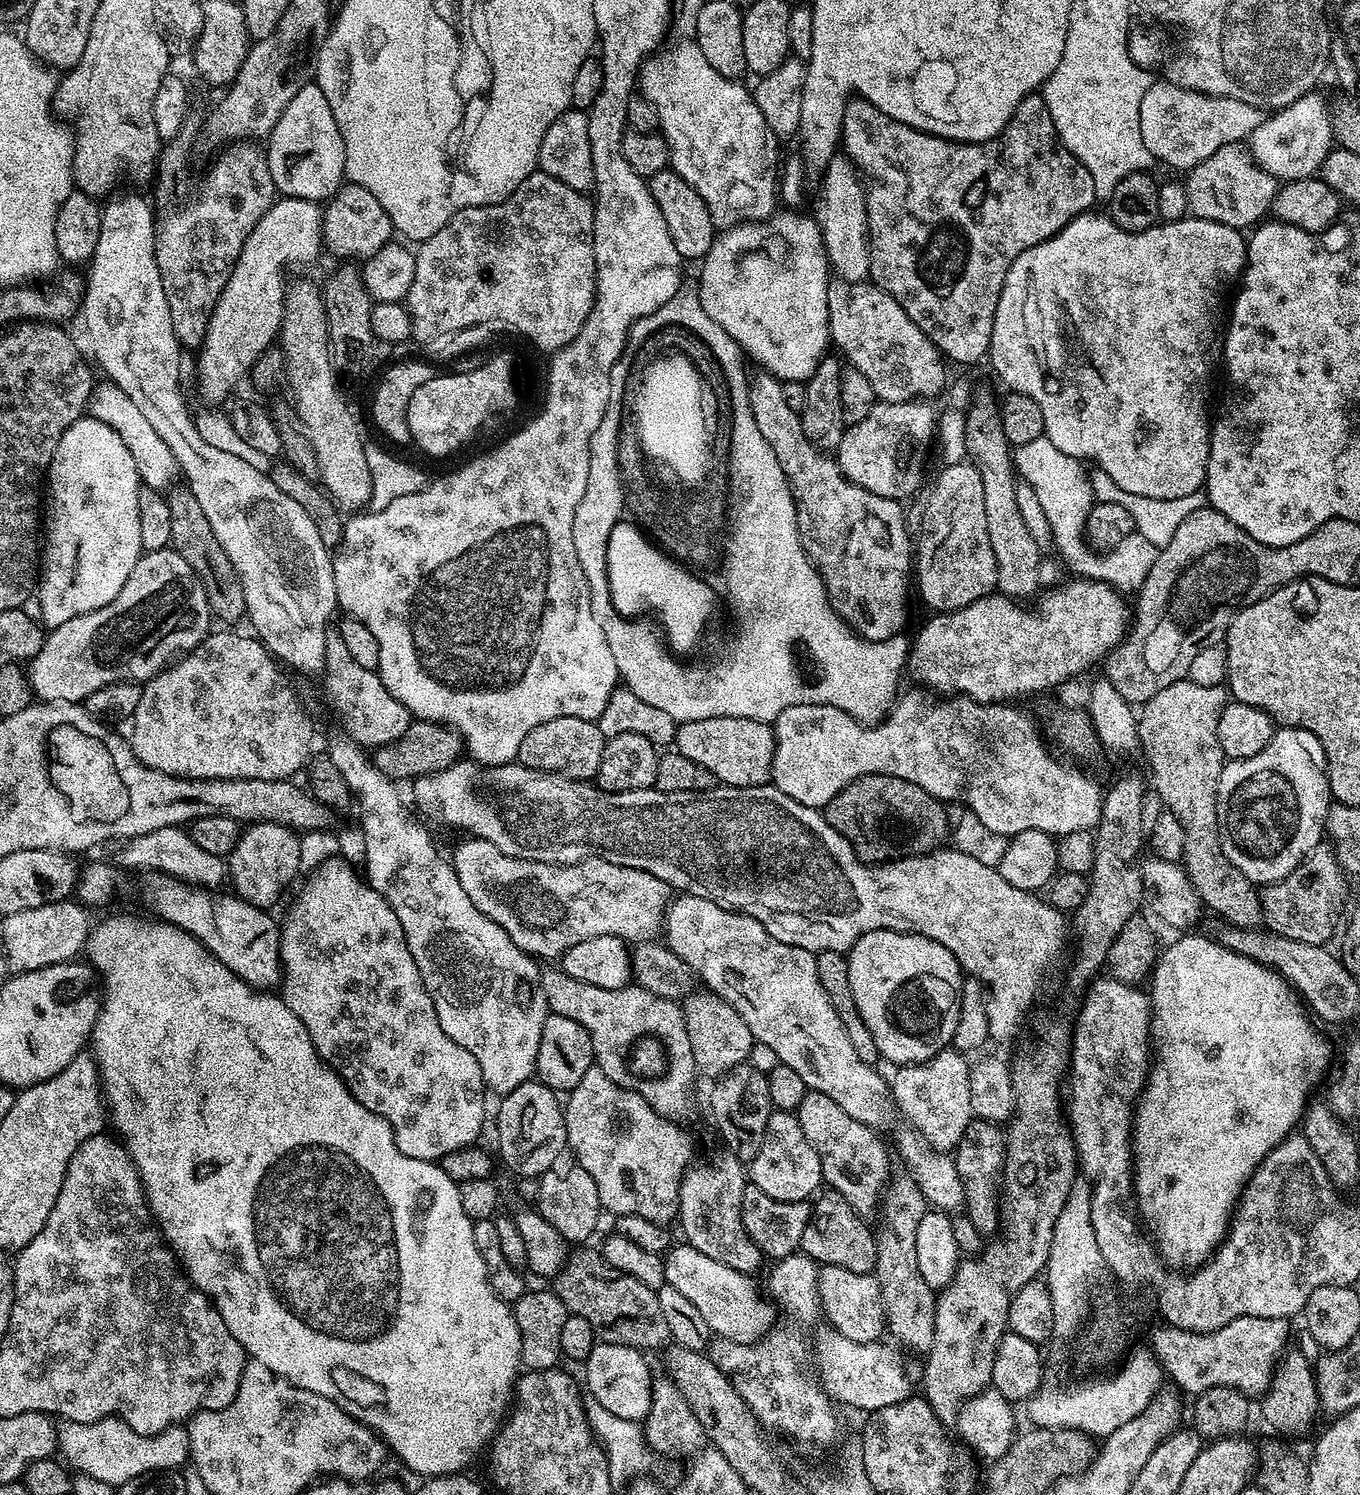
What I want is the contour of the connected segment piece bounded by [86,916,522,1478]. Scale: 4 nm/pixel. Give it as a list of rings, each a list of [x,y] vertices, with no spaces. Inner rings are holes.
[[[116,916],[116,917],[114,917],[114,918],[113,918],[113,920],[104,920],[104,921],[102,921],[102,922],[101,922],[101,924],[100,924],[100,925],[98,925],[98,926],[97,926],[97,928],[96,928],[96,925],[95,925],[95,927],[93,927],[93,928],[92,928],[92,929],[91,929],[91,932],[90,932],[90,935],[89,935],[89,938],[88,938],[88,942],[87,942],[87,945],[86,945],[86,960],[87,960],[87,963],[89,963],[89,964],[91,964],[91,965],[92,965],[92,967],[93,967],[93,968],[95,968],[95,969],[96,969],[96,971],[97,971],[97,973],[98,973],[98,976],[99,976],[99,979],[100,979],[100,980],[101,980],[101,981],[102,981],[102,1007],[101,1007],[101,1009],[100,1009],[100,1013],[99,1013],[99,1014],[98,1014],[98,1018],[97,1018],[97,1019],[96,1019],[96,1021],[95,1021],[95,1022],[94,1022],[94,1026],[93,1026],[93,1027],[92,1027],[92,1038],[91,1038],[91,1044],[90,1044],[90,1055],[91,1055],[91,1056],[92,1056],[92,1057],[94,1057],[94,1059],[96,1059],[96,1067],[97,1067],[97,1068],[99,1068],[99,1070],[100,1070],[100,1082],[101,1082],[101,1085],[102,1085],[102,1095],[103,1095],[103,1097],[104,1097],[104,1103],[105,1103],[105,1105],[106,1105],[106,1108],[107,1108],[107,1111],[108,1111],[108,1112],[109,1112],[109,1113],[110,1113],[110,1124],[111,1124],[111,1127],[112,1127],[112,1124],[113,1124],[113,1126],[114,1126],[114,1127],[116,1127],[116,1129],[114,1129],[114,1132],[115,1132],[115,1135],[116,1135],[116,1136],[117,1136],[117,1137],[119,1137],[119,1139],[120,1139],[120,1140],[121,1140],[121,1141],[122,1141],[122,1143],[123,1143],[123,1145],[124,1145],[124,1149],[126,1149],[126,1150],[127,1150],[127,1151],[128,1151],[128,1153],[129,1153],[129,1154],[130,1154],[130,1158],[131,1158],[131,1159],[132,1159],[132,1161],[133,1161],[133,1162],[134,1162],[134,1166],[135,1166],[135,1167],[136,1167],[136,1170],[137,1170],[137,1172],[138,1172],[138,1174],[139,1174],[139,1175],[140,1175],[140,1181],[141,1181],[141,1182],[142,1182],[142,1186],[143,1186],[143,1187],[144,1187],[144,1196],[145,1196],[145,1197],[146,1197],[146,1198],[147,1198],[147,1200],[148,1200],[148,1208],[149,1208],[149,1210],[151,1210],[151,1212],[152,1212],[152,1217],[153,1217],[153,1218],[154,1218],[154,1219],[156,1219],[156,1223],[157,1223],[157,1224],[159,1224],[159,1225],[160,1225],[160,1230],[161,1230],[161,1232],[163,1232],[163,1234],[164,1234],[164,1239],[165,1239],[165,1241],[167,1241],[167,1243],[168,1243],[168,1244],[169,1244],[169,1245],[170,1245],[170,1247],[171,1247],[171,1249],[172,1249],[172,1251],[173,1251],[173,1252],[175,1252],[175,1254],[176,1254],[176,1259],[177,1259],[177,1261],[178,1261],[178,1263],[179,1263],[179,1265],[180,1265],[180,1267],[181,1267],[181,1269],[182,1269],[182,1271],[183,1271],[183,1273],[184,1273],[184,1275],[185,1275],[185,1276],[187,1276],[187,1278],[188,1278],[188,1280],[189,1280],[189,1282],[191,1282],[191,1283],[192,1283],[192,1286],[193,1286],[193,1287],[194,1287],[194,1288],[196,1288],[196,1289],[197,1289],[197,1290],[199,1290],[199,1292],[201,1292],[201,1293],[202,1293],[202,1294],[206,1294],[206,1295],[207,1295],[207,1296],[208,1296],[208,1298],[209,1298],[209,1300],[211,1300],[211,1301],[212,1301],[212,1305],[213,1305],[213,1306],[215,1306],[215,1307],[216,1307],[216,1309],[217,1309],[217,1310],[218,1310],[218,1314],[222,1314],[222,1322],[226,1322],[226,1330],[230,1330],[230,1334],[234,1334],[234,1338],[238,1338],[238,1342],[239,1342],[239,1343],[240,1343],[240,1344],[241,1344],[241,1345],[242,1345],[242,1346],[243,1346],[243,1348],[244,1348],[244,1350],[245,1350],[245,1353],[247,1353],[247,1355],[248,1355],[248,1356],[249,1356],[249,1357],[251,1357],[251,1359],[254,1359],[254,1360],[257,1360],[257,1361],[258,1361],[258,1362],[262,1362],[262,1366],[270,1366],[270,1370],[274,1370],[274,1374],[278,1374],[278,1375],[279,1375],[279,1376],[281,1376],[281,1377],[282,1377],[282,1378],[286,1378],[286,1379],[287,1379],[287,1380],[288,1380],[288,1381],[289,1381],[289,1382],[291,1382],[291,1383],[292,1383],[292,1384],[293,1384],[293,1385],[294,1385],[294,1386],[298,1386],[298,1387],[299,1387],[299,1388],[301,1388],[301,1389],[302,1389],[302,1390],[310,1390],[310,1391],[311,1391],[311,1392],[313,1392],[313,1393],[314,1393],[314,1394],[322,1394],[322,1395],[323,1395],[323,1396],[325,1396],[325,1397],[326,1397],[326,1398],[330,1398],[330,1399],[331,1399],[331,1400],[334,1400],[334,1401],[337,1401],[337,1402],[343,1402],[343,1403],[344,1403],[344,1404],[345,1404],[345,1405],[347,1405],[347,1410],[348,1410],[348,1412],[349,1412],[349,1413],[350,1413],[350,1414],[351,1414],[351,1416],[352,1416],[352,1417],[353,1417],[353,1418],[355,1418],[355,1420],[361,1420],[361,1422],[362,1422],[362,1423],[363,1423],[363,1424],[364,1424],[364,1425],[365,1425],[365,1426],[367,1426],[367,1427],[368,1427],[368,1428],[372,1428],[372,1429],[373,1429],[373,1430],[374,1430],[374,1431],[375,1431],[375,1432],[377,1432],[377,1433],[378,1433],[378,1435],[379,1435],[379,1436],[380,1436],[380,1438],[381,1438],[381,1440],[383,1440],[383,1441],[384,1441],[384,1443],[385,1443],[385,1445],[386,1445],[386,1448],[387,1448],[387,1451],[388,1451],[388,1452],[389,1452],[389,1453],[391,1453],[391,1455],[392,1455],[392,1452],[393,1452],[393,1454],[394,1454],[394,1455],[396,1455],[396,1456],[397,1456],[397,1458],[398,1458],[398,1459],[400,1459],[400,1460],[401,1460],[401,1462],[402,1462],[402,1463],[404,1463],[404,1464],[405,1464],[405,1466],[406,1466],[406,1467],[408,1467],[408,1468],[409,1468],[409,1470],[410,1470],[410,1471],[412,1471],[412,1472],[417,1472],[417,1474],[418,1474],[418,1475],[420,1475],[420,1478],[431,1478],[431,1477],[434,1477],[434,1476],[450,1476],[450,1475],[453,1475],[453,1474],[460,1474],[460,1473],[463,1473],[463,1472],[464,1472],[464,1471],[465,1471],[465,1469],[467,1469],[467,1468],[464,1468],[464,1467],[466,1467],[466,1466],[467,1466],[467,1464],[472,1464],[472,1463],[474,1463],[474,1462],[475,1462],[475,1460],[476,1460],[476,1455],[478,1455],[478,1454],[479,1454],[479,1452],[480,1452],[480,1451],[482,1451],[482,1450],[483,1450],[483,1448],[484,1448],[484,1451],[485,1451],[485,1449],[487,1449],[487,1448],[488,1448],[488,1447],[489,1447],[489,1445],[491,1445],[491,1443],[492,1443],[492,1441],[493,1441],[493,1439],[494,1439],[494,1437],[495,1437],[495,1435],[496,1435],[496,1433],[497,1433],[497,1432],[499,1432],[499,1431],[500,1431],[500,1425],[501,1425],[501,1423],[502,1423],[502,1421],[503,1421],[503,1420],[504,1420],[504,1419],[505,1419],[505,1416],[506,1416],[506,1413],[507,1413],[507,1412],[508,1412],[508,1411],[509,1411],[509,1408],[510,1408],[510,1405],[511,1405],[511,1404],[512,1404],[512,1403],[513,1403],[513,1400],[514,1400],[514,1385],[515,1385],[515,1383],[516,1383],[516,1381],[517,1381],[517,1379],[518,1379],[518,1373],[519,1373],[519,1372],[520,1372],[520,1371],[521,1371],[521,1368],[522,1368],[522,1365],[521,1365],[521,1363],[520,1363],[520,1335],[519,1335],[519,1334],[518,1334],[518,1322],[517,1322],[517,1321],[516,1321],[516,1314],[515,1314],[515,1311],[513,1311],[513,1309],[512,1309],[512,1308],[511,1308],[511,1307],[510,1307],[510,1306],[509,1306],[509,1305],[508,1305],[508,1303],[506,1303],[506,1301],[505,1301],[505,1300],[503,1300],[503,1299],[502,1299],[502,1298],[498,1298],[498,1294],[494,1294],[494,1290],[493,1290],[493,1289],[492,1289],[492,1287],[491,1287],[491,1286],[490,1286],[490,1282],[489,1282],[489,1281],[488,1281],[488,1267],[487,1267],[487,1266],[486,1266],[486,1262],[485,1262],[485,1261],[484,1261],[484,1259],[483,1259],[483,1258],[482,1258],[482,1254],[481,1254],[481,1253],[480,1253],[480,1251],[479,1251],[479,1250],[478,1250],[478,1246],[477,1246],[477,1245],[476,1245],[476,1243],[475,1243],[475,1242],[474,1242],[474,1230],[473,1230],[473,1229],[472,1229],[472,1225],[473,1225],[473,1223],[474,1223],[474,1221],[473,1221],[473,1220],[471,1220],[471,1219],[470,1219],[470,1217],[468,1217],[468,1215],[467,1215],[467,1214],[466,1214],[466,1210],[462,1210],[462,1198],[461,1198],[461,1197],[460,1197],[460,1186],[459,1186],[459,1183],[456,1183],[456,1182],[455,1182],[455,1181],[453,1181],[453,1180],[451,1180],[451,1179],[450,1179],[450,1178],[449,1178],[449,1177],[448,1177],[448,1176],[447,1176],[447,1175],[446,1175],[446,1174],[445,1174],[445,1172],[444,1172],[444,1171],[443,1171],[443,1169],[442,1169],[442,1168],[441,1168],[441,1165],[440,1165],[440,1164],[439,1164],[439,1163],[436,1163],[436,1162],[433,1162],[433,1161],[431,1161],[431,1160],[419,1160],[419,1159],[418,1159],[418,1158],[410,1158],[410,1157],[409,1157],[409,1156],[404,1156],[404,1155],[403,1155],[403,1154],[402,1154],[402,1150],[398,1150],[398,1146],[397,1146],[397,1145],[396,1145],[396,1143],[395,1143],[395,1142],[394,1142],[394,1134],[393,1134],[393,1133],[392,1133],[392,1128],[391,1128],[391,1127],[390,1127],[390,1125],[389,1125],[389,1124],[388,1124],[388,1123],[387,1123],[387,1122],[386,1122],[386,1118],[382,1118],[382,1117],[381,1117],[381,1116],[379,1116],[379,1115],[378,1115],[378,1114],[374,1114],[374,1113],[373,1113],[373,1112],[371,1112],[371,1111],[370,1111],[370,1110],[366,1110],[366,1106],[362,1106],[362,1105],[361,1105],[361,1104],[359,1104],[359,1103],[358,1103],[358,1101],[357,1101],[357,1100],[356,1100],[356,1099],[355,1099],[355,1098],[354,1098],[354,1094],[353,1094],[353,1093],[352,1093],[352,1091],[351,1091],[351,1090],[350,1090],[350,1089],[349,1089],[349,1088],[348,1088],[348,1087],[347,1087],[347,1086],[346,1086],[346,1085],[344,1085],[344,1083],[343,1083],[343,1082],[342,1082],[342,1078],[341,1078],[341,1077],[340,1077],[340,1076],[339,1076],[339,1074],[337,1074],[337,1073],[336,1073],[336,1072],[335,1072],[335,1070],[333,1070],[333,1069],[332,1069],[332,1068],[329,1068],[329,1067],[328,1067],[328,1065],[327,1065],[327,1064],[325,1064],[325,1063],[324,1063],[324,1060],[323,1060],[323,1058],[322,1058],[322,1057],[320,1057],[320,1056],[319,1056],[319,1055],[318,1055],[318,1053],[316,1053],[316,1051],[315,1051],[315,1050],[314,1050],[314,1042],[313,1042],[313,1041],[312,1041],[312,1039],[311,1039],[311,1038],[310,1038],[310,1034],[309,1034],[309,1033],[308,1033],[308,1031],[307,1031],[307,1030],[306,1030],[306,1026],[305,1026],[305,1025],[304,1025],[304,1024],[301,1024],[301,1022],[300,1022],[300,1019],[298,1019],[298,1018],[297,1018],[297,1017],[296,1017],[296,1015],[295,1015],[295,1014],[294,1014],[294,1010],[290,1010],[290,1006],[286,1006],[286,1002],[285,1002],[285,1001],[284,1001],[284,999],[283,999],[283,998],[281,998],[281,997],[280,997],[280,996],[279,996],[279,995],[276,995],[276,994],[265,994],[265,993],[264,993],[264,992],[263,992],[263,991],[260,991],[260,990],[257,990],[257,989],[255,989],[255,988],[252,988],[252,987],[251,987],[251,986],[249,986],[249,984],[247,984],[247,983],[246,983],[246,982],[242,982],[242,978],[238,978],[238,974],[234,974],[234,970],[230,970],[230,969],[229,969],[229,968],[227,968],[227,967],[226,967],[226,966],[225,966],[225,964],[223,964],[223,963],[222,963],[222,962],[218,962],[218,958],[214,958],[214,954],[210,954],[210,950],[206,950],[206,949],[205,949],[205,948],[204,948],[204,946],[203,946],[203,944],[201,944],[201,943],[200,943],[200,941],[199,941],[199,940],[196,940],[196,939],[194,939],[194,938],[193,938],[193,936],[192,936],[192,935],[191,935],[191,934],[189,934],[189,933],[188,933],[188,932],[184,932],[184,931],[182,931],[182,929],[180,929],[180,928],[176,928],[176,927],[174,927],[174,926],[173,926],[173,924],[170,924],[170,923],[167,923],[167,922],[153,922],[153,921],[152,921],[152,920],[151,920],[151,919],[148,919],[148,920],[131,920],[131,918],[130,918],[130,917],[128,917],[128,916]]]

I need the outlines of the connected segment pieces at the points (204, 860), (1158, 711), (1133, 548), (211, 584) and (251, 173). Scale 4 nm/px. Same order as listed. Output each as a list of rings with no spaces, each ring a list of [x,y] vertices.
[[[166,826],[162,830],[150,830],[150,834],[138,834],[134,838],[115,841],[111,845],[111,863],[117,869],[149,868],[152,874],[177,876],[187,884],[195,884],[197,888],[223,889],[224,882],[229,879],[228,865],[225,857],[209,854],[206,850],[194,846],[191,831],[183,827]]]
[[[1186,679],[1174,682],[1174,686],[1166,686],[1166,690],[1158,690],[1158,694],[1154,694],[1154,698],[1150,698],[1139,709],[1138,719],[1139,724],[1137,726],[1137,738],[1139,740],[1139,751],[1144,752],[1144,756],[1148,759],[1148,768],[1152,771],[1152,780],[1150,776],[1151,787],[1158,794],[1158,798],[1161,799],[1163,807],[1167,811],[1176,816],[1178,822],[1181,823],[1185,830],[1185,850],[1182,859],[1182,867],[1185,874],[1190,878],[1190,882],[1194,886],[1198,895],[1200,895],[1201,905],[1205,909],[1208,908],[1212,912],[1217,912],[1224,920],[1229,920],[1229,925],[1238,928],[1260,928],[1262,924],[1262,917],[1260,914],[1260,893],[1254,887],[1251,880],[1246,878],[1246,874],[1242,874],[1242,870],[1238,870],[1238,866],[1234,866],[1230,862],[1230,858],[1226,858],[1222,854],[1222,846],[1220,845],[1220,835],[1218,834],[1218,814],[1216,813],[1216,799],[1218,798],[1218,778],[1222,774],[1226,763],[1226,757],[1222,746],[1218,746],[1218,718],[1222,718],[1222,710],[1230,702],[1230,693],[1227,687],[1224,686],[1198,686],[1194,681]]]
[[[1045,435],[1034,438],[1034,442],[1026,442],[1026,446],[1016,448],[1014,465],[1019,479],[1032,486],[1034,492],[1038,494],[1039,504],[1042,505],[1043,513],[1046,514],[1050,530],[1053,531],[1055,551],[1060,551],[1061,558],[1076,571],[1073,573],[1080,578],[1100,580],[1103,584],[1108,584],[1121,594],[1129,594],[1128,592],[1132,592],[1131,594],[1139,593],[1142,582],[1146,582],[1146,574],[1150,574],[1150,566],[1154,566],[1158,549],[1148,542],[1146,538],[1133,534],[1131,536],[1121,536],[1118,546],[1114,546],[1103,554],[1097,554],[1093,551],[1084,534],[1086,518],[1088,513],[1092,511],[1094,503],[1092,482],[1089,473],[1087,471],[1084,473],[1085,465],[1081,461],[1075,460],[1070,454],[1062,454],[1062,450],[1058,450],[1058,446],[1054,446],[1054,442],[1050,442]]]
[[[176,486],[167,493],[168,505],[170,506],[170,538],[173,552],[182,554],[186,558],[186,566],[194,570],[194,574],[202,582],[202,586],[208,595],[210,610],[221,625],[236,626],[239,620],[243,621],[246,616],[246,598],[242,590],[242,582],[238,578],[238,570],[234,570],[234,562],[222,550],[218,543],[218,537],[210,527],[209,520],[198,506],[194,494],[187,486]]]
[[[188,130],[181,131],[180,135],[175,136],[173,140],[167,141],[160,151],[158,161],[158,169],[160,168],[160,181],[156,184],[156,200],[154,199],[154,208],[158,213],[156,221],[156,261],[158,262],[158,270],[162,274],[162,290],[166,290],[166,306],[170,306],[170,322],[174,322],[174,334],[178,338],[178,342],[185,349],[199,349],[204,342],[204,335],[208,329],[210,322],[210,314],[214,310],[214,306],[218,302],[218,298],[222,294],[222,290],[226,286],[226,282],[230,278],[230,274],[234,270],[234,266],[238,262],[238,254],[242,254],[242,246],[246,242],[246,238],[250,234],[250,230],[254,230],[254,226],[258,226],[258,218],[262,218],[262,214],[266,214],[266,210],[270,210],[270,206],[277,199],[278,193],[274,186],[274,178],[270,178],[270,166],[268,165],[268,157],[263,147],[257,146],[252,142],[240,142],[235,146],[229,147],[225,156],[220,156],[208,168],[208,173],[200,180],[200,185],[196,188],[196,193],[185,202],[180,208],[180,200],[176,197],[176,187],[184,180],[184,167],[188,164],[188,159],[192,156],[192,136]]]

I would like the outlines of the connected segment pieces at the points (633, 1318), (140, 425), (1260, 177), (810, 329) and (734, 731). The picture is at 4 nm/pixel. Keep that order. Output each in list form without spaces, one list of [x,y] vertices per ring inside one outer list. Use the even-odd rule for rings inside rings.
[[[592,1246],[577,1247],[580,1249],[577,1252],[575,1249],[565,1260],[563,1268],[554,1277],[556,1296],[562,1298],[562,1302],[571,1315],[586,1318],[586,1322],[590,1322],[597,1333],[609,1344],[625,1344],[641,1350],[660,1347],[663,1349],[669,1343],[670,1337],[666,1318],[662,1318],[662,1310],[658,1310],[657,1289],[642,1286],[642,1282],[638,1282],[638,1278],[620,1272],[617,1268],[611,1268],[595,1247],[588,1247]]]
[[[103,382],[95,385],[92,398],[90,401],[90,414],[95,420],[106,422],[126,442],[126,450],[134,454],[136,468],[140,471],[140,479],[143,487],[154,488],[157,490],[168,490],[177,483],[178,465],[174,454],[170,452],[170,446],[158,438],[158,430],[150,426],[150,421],[138,411],[138,406],[122,394],[122,390],[114,383]],[[176,480],[176,481],[175,481]]]
[[[1243,143],[1227,144],[1222,146],[1222,150],[1214,150],[1206,162],[1198,162],[1198,166],[1194,166],[1187,176],[1191,215],[1199,220],[1222,222],[1241,230],[1259,225],[1269,215],[1278,187],[1276,177],[1256,164],[1251,151]]]
[[[780,210],[769,216],[767,220],[735,224],[733,228],[725,228],[717,235],[710,246],[710,250],[704,255],[699,268],[700,284],[698,283],[698,291],[702,302],[702,310],[706,310],[706,314],[710,318],[714,318],[714,322],[718,322],[718,326],[722,326],[722,330],[726,330],[726,334],[730,334],[734,338],[734,342],[740,344],[745,357],[749,361],[754,360],[760,364],[758,366],[763,371],[775,376],[781,382],[790,380],[808,381],[814,374],[818,362],[822,362],[830,352],[830,337],[828,335],[828,281],[830,279],[830,269],[828,267],[828,256],[824,252],[824,239],[820,236],[819,223],[813,217],[811,220],[810,217],[803,216],[800,210]]]
[[[733,716],[698,718],[685,720],[677,727],[674,748],[686,758],[690,758],[690,762],[710,770],[710,774],[714,774],[721,785],[730,788],[757,788],[771,781],[776,733],[771,723],[758,722],[754,718],[734,718]]]

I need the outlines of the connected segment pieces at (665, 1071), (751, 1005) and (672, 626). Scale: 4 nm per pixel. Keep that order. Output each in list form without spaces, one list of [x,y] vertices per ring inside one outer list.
[[[553,966],[553,968],[545,967],[540,973],[540,985],[544,991],[544,997],[548,1003],[548,1011],[551,1015],[561,1016],[562,1018],[574,1018],[574,1022],[578,1022],[578,1026],[582,1026],[588,1031],[590,1034],[590,1042],[592,1043],[595,1067],[600,1068],[602,1074],[606,1074],[606,1078],[610,1078],[610,1082],[614,1082],[623,1088],[629,1088],[631,1092],[642,1094],[642,1098],[646,1098],[646,1102],[650,1102],[652,1109],[662,1117],[680,1118],[676,1116],[684,1116],[687,1114],[688,1107],[692,1104],[692,1087],[696,1084],[698,1069],[694,1062],[694,1054],[690,1050],[690,1034],[686,1034],[684,1010],[677,1001],[667,1000],[658,994],[650,994],[650,990],[639,986],[629,986],[619,988],[618,990],[602,990],[602,986],[590,986],[590,982],[578,982],[578,978],[570,978],[570,974],[566,974],[563,968],[559,966]]]
[[[687,894],[677,895],[669,903],[668,910],[664,913],[662,936],[670,951],[678,954],[678,958],[682,958],[682,962],[686,967],[695,973],[699,979],[700,976],[704,979],[704,984],[708,987],[705,989],[709,993],[721,996],[739,1014],[742,1022],[746,1022],[746,1026],[750,1026],[750,1034],[752,1035],[753,1041],[757,1044],[770,1046],[770,1050],[774,1050],[777,1061],[781,1065],[794,1070],[794,1073],[802,1078],[808,1090],[826,1094],[826,1098],[834,1098],[834,1102],[838,1102],[838,1106],[842,1106],[842,1110],[846,1110],[846,1114],[850,1114],[850,1118],[858,1118],[858,1122],[862,1122],[866,1127],[873,1130],[884,1130],[884,1127],[891,1122],[892,1112],[894,1116],[894,1101],[892,1099],[889,1081],[885,1077],[883,1080],[876,1073],[877,1069],[873,1065],[864,1064],[862,1058],[858,1058],[858,1053],[855,1052],[854,1045],[850,1042],[850,1034],[846,1034],[846,1026],[842,1026],[842,1018],[838,1018],[838,1010],[834,1010],[834,1006],[830,1002],[826,990],[822,990],[822,982],[818,978],[815,952],[811,952],[805,948],[799,948],[798,946],[790,946],[786,942],[778,942],[778,938],[774,938],[774,934],[770,934],[770,930],[766,930],[766,926],[762,926],[762,922],[758,922],[741,912],[731,912],[729,908],[723,908],[714,902],[706,902],[706,898],[698,898],[697,896],[689,896]]]
[[[626,518],[610,532],[606,560],[611,602],[619,613],[629,618],[640,618],[648,612],[658,614],[667,647],[675,655],[686,656],[699,644],[706,624],[718,608],[718,598],[708,583],[662,551],[637,523]]]

